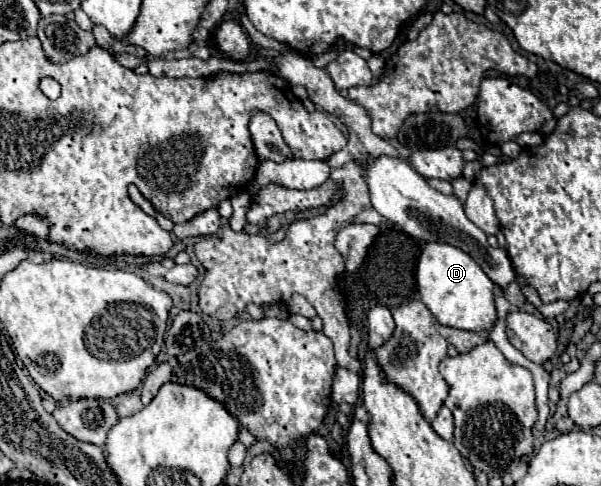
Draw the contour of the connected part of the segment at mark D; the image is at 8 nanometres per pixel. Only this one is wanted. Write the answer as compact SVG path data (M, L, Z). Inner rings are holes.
M445 242L423 244L417 262L417 288L421 302L431 310L439 324L471 332L489 332L497 320L493 304L495 284L483 274L481 266L457 246Z

